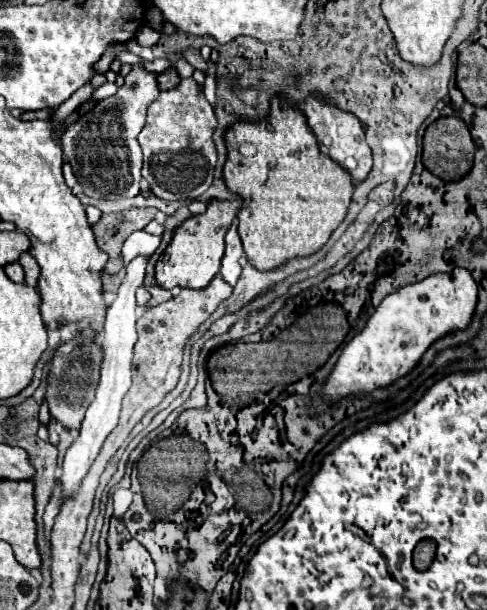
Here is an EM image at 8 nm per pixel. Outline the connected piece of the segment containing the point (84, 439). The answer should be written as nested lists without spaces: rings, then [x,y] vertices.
[[[138,255],[134,257],[128,265],[126,265],[126,277],[122,281],[122,285],[118,287],[116,299],[114,303],[108,307],[106,313],[106,323],[104,323],[104,333],[100,337],[100,347],[102,347],[102,367],[100,367],[100,381],[96,387],[96,397],[90,403],[80,435],[78,439],[72,443],[72,447],[66,451],[64,455],[64,463],[62,463],[62,487],[64,487],[64,499],[76,491],[80,487],[80,481],[86,477],[92,461],[96,459],[96,455],[102,449],[102,443],[106,441],[106,437],[112,433],[112,429],[118,425],[118,417],[120,417],[120,403],[126,395],[126,391],[130,389],[130,373],[132,373],[132,357],[134,357],[134,345],[136,345],[136,289],[144,283],[144,275],[146,275],[146,265],[148,265],[146,255]]]

